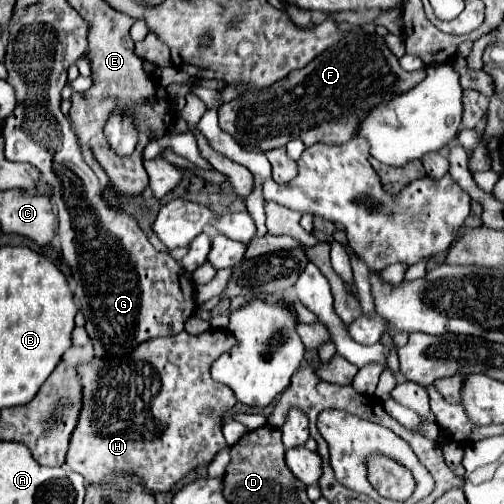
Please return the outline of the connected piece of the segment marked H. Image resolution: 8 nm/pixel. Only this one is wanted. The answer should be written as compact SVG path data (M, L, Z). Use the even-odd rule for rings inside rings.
M207 329L205 333L193 337L189 333L179 333L175 337L165 337L165 339L151 339L151 341L145 341L143 345L139 345L137 349L133 349L129 355L121 357L121 359L95 359L93 363L89 365L79 365L79 377L83 381L83 411L81 411L81 417L79 417L79 423L75 427L75 435L71 435L71 445L69 445L69 453L67 453L67 467L73 469L75 473L83 475L87 483L101 483L103 479L107 479L109 475L113 475L115 471L125 471L125 473L137 473L143 481L145 481L145 487L151 491L151 493L159 493L159 491L169 491L183 475L187 475L189 471L193 471L197 465L207 465L211 463L211 459L215 457L215 453L219 449L223 449L227 443L225 443L225 437L221 433L221 423L225 419L227 413L231 413L237 405L235 401L235 395L231 393L231 389L227 389L227 385L219 385L217 381L211 379L209 375L209 367L211 363L227 349L231 349L235 343L235 337L231 331L227 329ZM111 369L117 369L117 389L101 389L101 381L103 377L109 377Z

